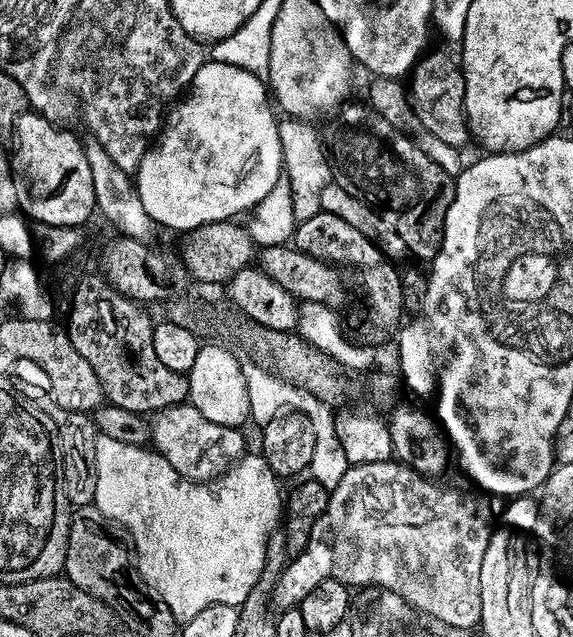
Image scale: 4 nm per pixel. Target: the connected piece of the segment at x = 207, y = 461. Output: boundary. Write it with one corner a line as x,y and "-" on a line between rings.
189,402
160,409
150,423
155,451
164,456
182,478
195,480
198,484
207,484
227,472
230,467
228,455
239,458
246,452
246,448
236,444
237,433
231,427
210,422

